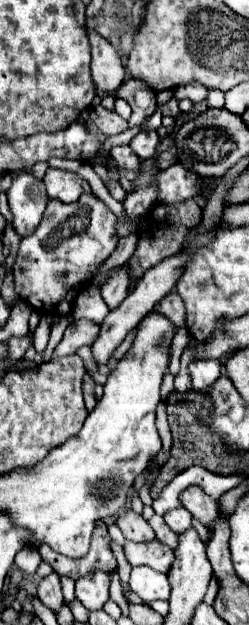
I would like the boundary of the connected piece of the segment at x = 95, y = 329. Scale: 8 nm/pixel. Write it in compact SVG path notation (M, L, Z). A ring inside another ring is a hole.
M86 318L72 322L66 328L66 332L64 332L62 342L56 346L52 358L62 358L62 356L68 356L68 354L76 354L76 350L80 346L94 344L98 332L100 332L100 326L94 324L94 322L90 322L90 320L86 320Z

